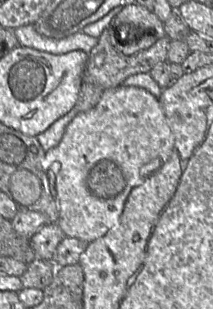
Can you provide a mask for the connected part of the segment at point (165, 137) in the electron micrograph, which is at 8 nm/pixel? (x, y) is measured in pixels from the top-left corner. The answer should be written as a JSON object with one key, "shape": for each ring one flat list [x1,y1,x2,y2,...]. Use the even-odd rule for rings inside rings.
{"shape":[[119,85,104,90,100,101,90,110,79,112,67,125,61,141,46,151,42,159,42,168,47,172,53,162,59,162,61,168,56,173,56,191,59,209,57,224,68,237,75,237,89,243,103,235,118,224,130,191,147,178,140,172,142,166,152,159,161,159,164,164,174,147,174,136,167,122,159,98,138,86],[101,160,112,160,121,167,126,179,126,186,113,198,100,198,87,188,87,176,90,169]]}

